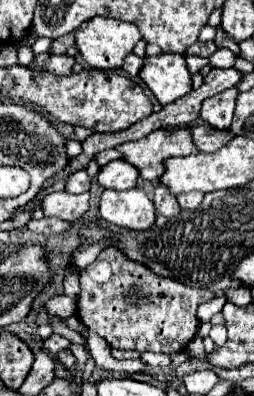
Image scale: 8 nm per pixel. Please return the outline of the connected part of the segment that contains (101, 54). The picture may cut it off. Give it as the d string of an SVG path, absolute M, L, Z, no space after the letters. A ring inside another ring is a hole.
M94 16L76 30L76 46L82 58L96 70L118 70L124 58L142 40L140 30L130 22Z

